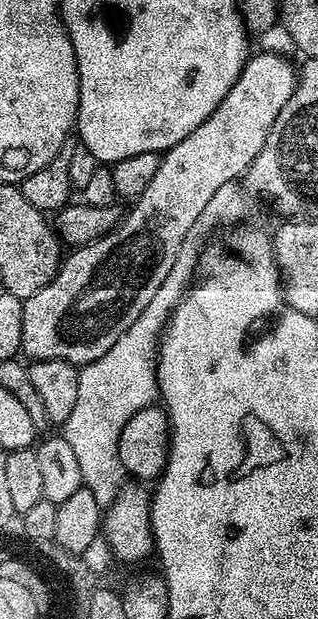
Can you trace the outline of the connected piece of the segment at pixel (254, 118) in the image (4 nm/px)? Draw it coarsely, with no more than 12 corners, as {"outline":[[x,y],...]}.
{"outline":[[257,51],[110,233],[24,298],[21,353],[83,366],[151,303],[298,70]]}

